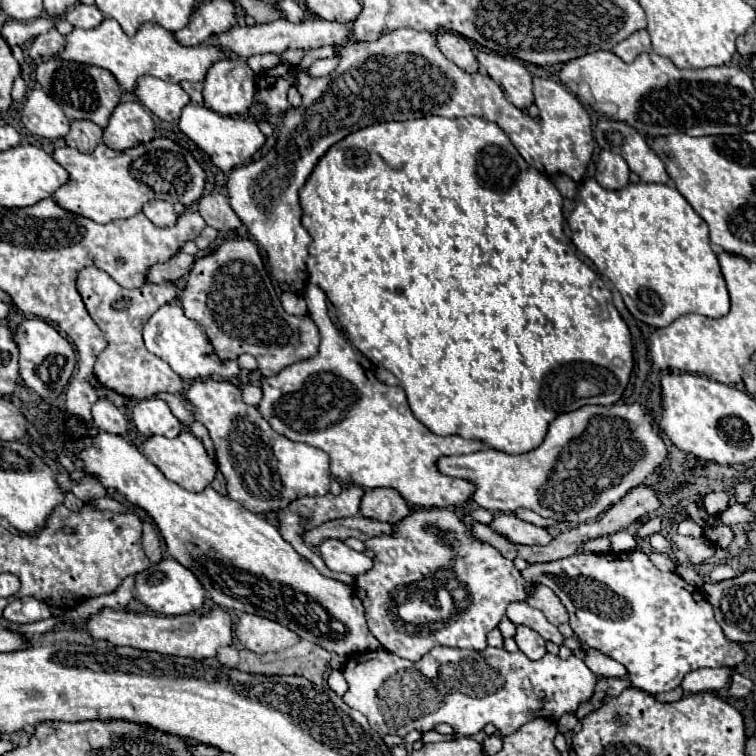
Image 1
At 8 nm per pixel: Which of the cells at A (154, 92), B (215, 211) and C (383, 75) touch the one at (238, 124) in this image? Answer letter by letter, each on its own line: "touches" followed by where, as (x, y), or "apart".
A: touches (182, 111)
B: apart
C: touches (239, 166)

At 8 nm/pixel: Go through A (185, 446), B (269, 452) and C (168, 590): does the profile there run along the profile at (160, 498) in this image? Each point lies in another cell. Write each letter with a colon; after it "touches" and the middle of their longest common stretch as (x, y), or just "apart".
A: touches (170, 479)
B: touches (243, 506)
C: touches (192, 572)

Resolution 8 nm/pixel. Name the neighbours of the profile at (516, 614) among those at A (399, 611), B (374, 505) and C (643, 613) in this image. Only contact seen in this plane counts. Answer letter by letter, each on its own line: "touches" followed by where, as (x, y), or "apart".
A: touches (512, 602)
B: apart
C: touches (579, 640)

